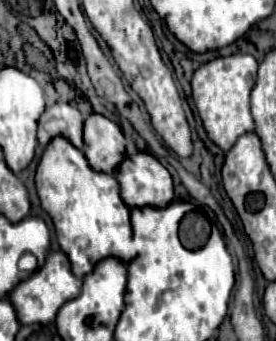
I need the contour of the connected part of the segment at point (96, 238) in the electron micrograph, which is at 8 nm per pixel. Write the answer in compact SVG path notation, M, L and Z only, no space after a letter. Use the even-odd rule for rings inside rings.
M56 136L48 142L36 168L34 182L40 206L52 218L58 244L68 254L76 278L84 278L90 266L100 262L100 258L114 256L122 262L130 262L136 256L132 248L130 210L120 198L116 176L92 170L86 156L66 138Z

